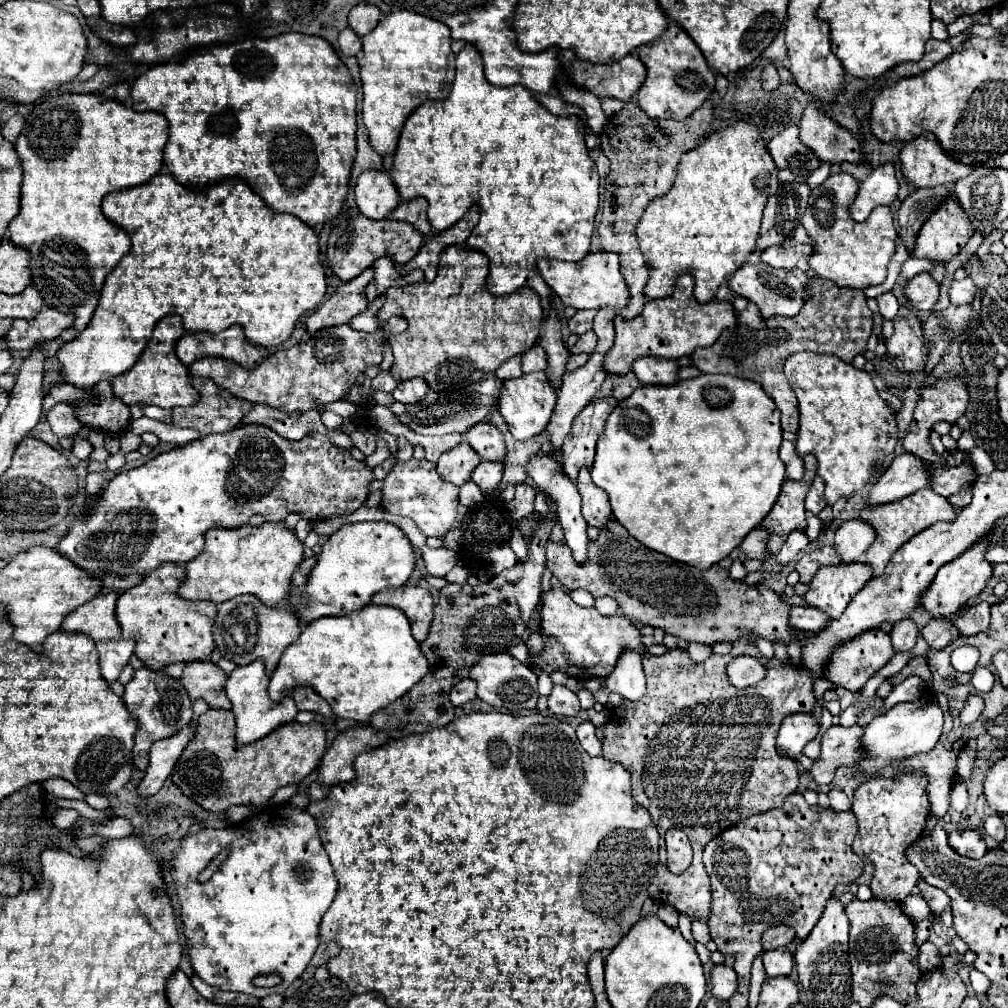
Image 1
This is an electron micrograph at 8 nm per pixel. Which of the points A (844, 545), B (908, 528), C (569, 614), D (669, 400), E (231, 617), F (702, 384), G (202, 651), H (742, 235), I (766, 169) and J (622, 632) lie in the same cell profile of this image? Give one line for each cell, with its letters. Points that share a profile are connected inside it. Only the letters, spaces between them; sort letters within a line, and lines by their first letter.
A
B
C J
D F
E
G
H I

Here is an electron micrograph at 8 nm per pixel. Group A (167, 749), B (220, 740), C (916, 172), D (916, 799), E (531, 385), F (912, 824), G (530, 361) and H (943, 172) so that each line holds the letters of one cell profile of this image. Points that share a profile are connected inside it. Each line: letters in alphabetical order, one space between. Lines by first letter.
A
B
C H
D F
E
G

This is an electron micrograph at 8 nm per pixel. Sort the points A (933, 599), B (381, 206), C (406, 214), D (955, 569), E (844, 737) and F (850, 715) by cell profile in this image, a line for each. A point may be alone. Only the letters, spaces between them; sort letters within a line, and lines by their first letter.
A D
B
C
E
F

